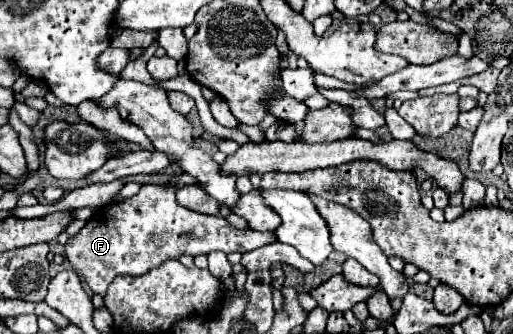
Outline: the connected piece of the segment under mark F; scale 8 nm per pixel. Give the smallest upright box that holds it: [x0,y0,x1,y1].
[66,184,278,296]

